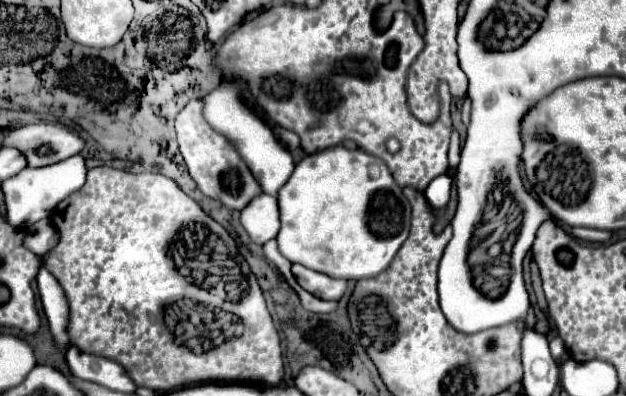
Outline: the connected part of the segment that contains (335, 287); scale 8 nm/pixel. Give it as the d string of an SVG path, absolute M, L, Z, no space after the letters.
M293 264L293 274L295 274L297 282L305 290L309 290L313 296L317 296L321 300L341 300L341 296L347 290L347 282L345 280L331 278L327 274L315 272L315 270L305 268L301 264Z

